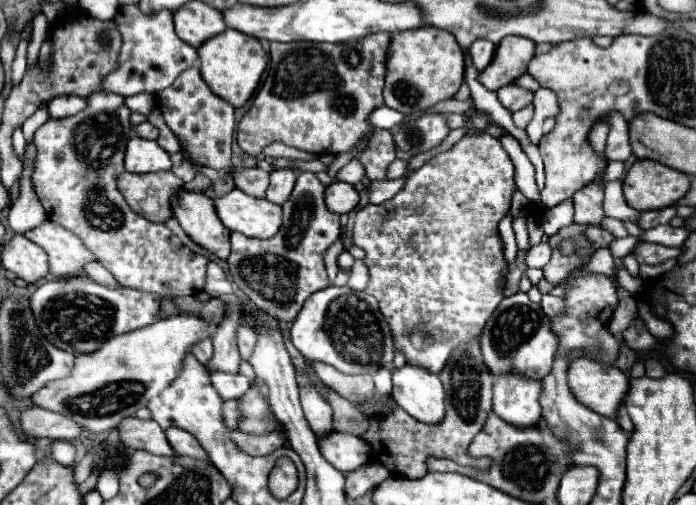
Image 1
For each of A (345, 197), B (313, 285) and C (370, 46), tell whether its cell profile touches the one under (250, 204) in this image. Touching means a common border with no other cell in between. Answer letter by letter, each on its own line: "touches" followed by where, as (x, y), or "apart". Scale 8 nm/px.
A: apart
B: touches (262, 238)
C: apart

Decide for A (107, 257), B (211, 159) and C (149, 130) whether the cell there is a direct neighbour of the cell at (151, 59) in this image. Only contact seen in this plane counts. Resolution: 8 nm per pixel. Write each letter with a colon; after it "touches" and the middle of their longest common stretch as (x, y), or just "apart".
A: touches (114, 93)
B: touches (175, 79)
C: apart

